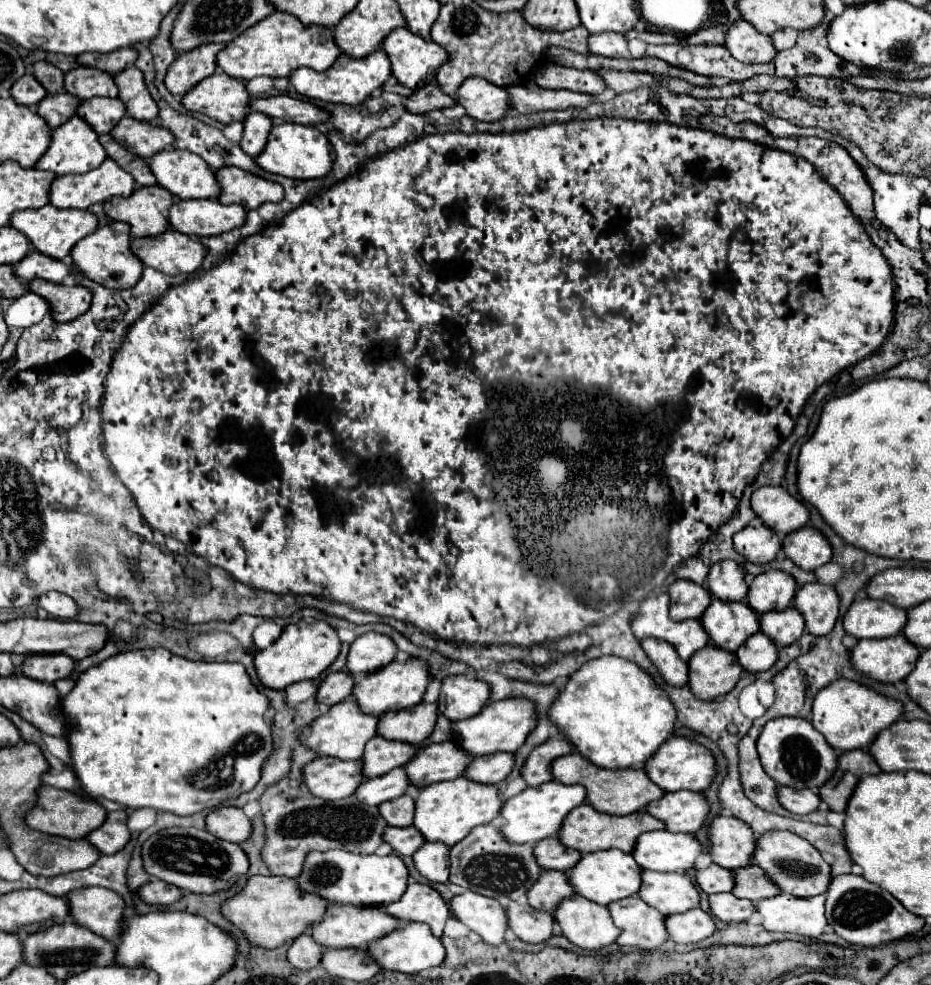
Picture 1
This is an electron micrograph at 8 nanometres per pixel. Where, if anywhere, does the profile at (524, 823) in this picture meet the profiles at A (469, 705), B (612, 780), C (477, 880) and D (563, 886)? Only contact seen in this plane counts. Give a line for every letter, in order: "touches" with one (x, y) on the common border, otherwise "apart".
A: apart
B: touches (574, 783)
C: touches (511, 842)
D: apart

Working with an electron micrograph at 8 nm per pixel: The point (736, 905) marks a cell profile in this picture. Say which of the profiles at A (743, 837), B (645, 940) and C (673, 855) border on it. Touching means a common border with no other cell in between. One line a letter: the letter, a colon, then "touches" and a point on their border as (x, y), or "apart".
A: apart
B: apart
C: apart

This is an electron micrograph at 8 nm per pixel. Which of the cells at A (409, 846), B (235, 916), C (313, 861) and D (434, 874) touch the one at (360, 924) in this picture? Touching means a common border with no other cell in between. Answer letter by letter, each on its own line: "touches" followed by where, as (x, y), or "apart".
A: apart
B: touches (322, 917)
C: touches (357, 904)
D: apart

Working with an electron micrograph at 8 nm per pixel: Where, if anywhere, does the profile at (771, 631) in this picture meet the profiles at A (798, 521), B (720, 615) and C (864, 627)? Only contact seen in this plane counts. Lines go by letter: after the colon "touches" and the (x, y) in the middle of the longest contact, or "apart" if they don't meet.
A: apart
B: touches (759, 621)
C: apart

